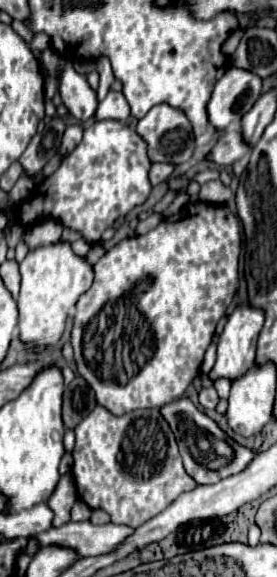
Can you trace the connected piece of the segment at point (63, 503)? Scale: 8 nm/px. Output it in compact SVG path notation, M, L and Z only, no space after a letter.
M70 473L62 475L52 497L48 499L48 507L54 511L54 527L60 527L70 521L70 509L78 501L76 485Z

